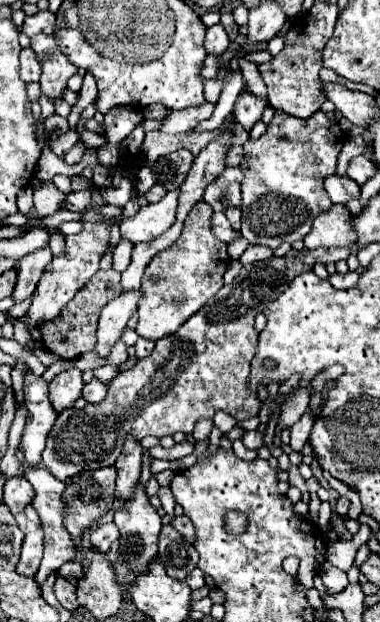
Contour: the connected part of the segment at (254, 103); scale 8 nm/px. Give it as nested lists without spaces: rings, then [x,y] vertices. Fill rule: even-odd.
[[[245,90],[245,92],[239,94],[233,112],[235,112],[237,122],[239,122],[245,130],[251,130],[251,126],[253,126],[257,120],[261,120],[261,114],[263,114],[265,106],[267,106],[265,100],[257,98],[257,96],[253,96],[251,92]]]

